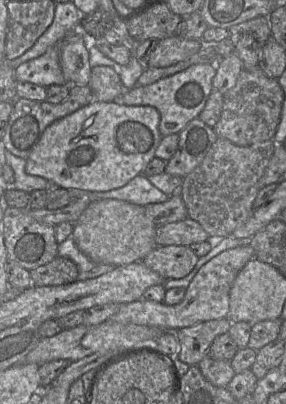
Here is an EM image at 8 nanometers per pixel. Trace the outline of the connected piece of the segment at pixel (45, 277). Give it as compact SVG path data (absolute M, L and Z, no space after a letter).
M56 256L51 262L30 271L35 286L57 286L77 280L78 267L69 258Z

